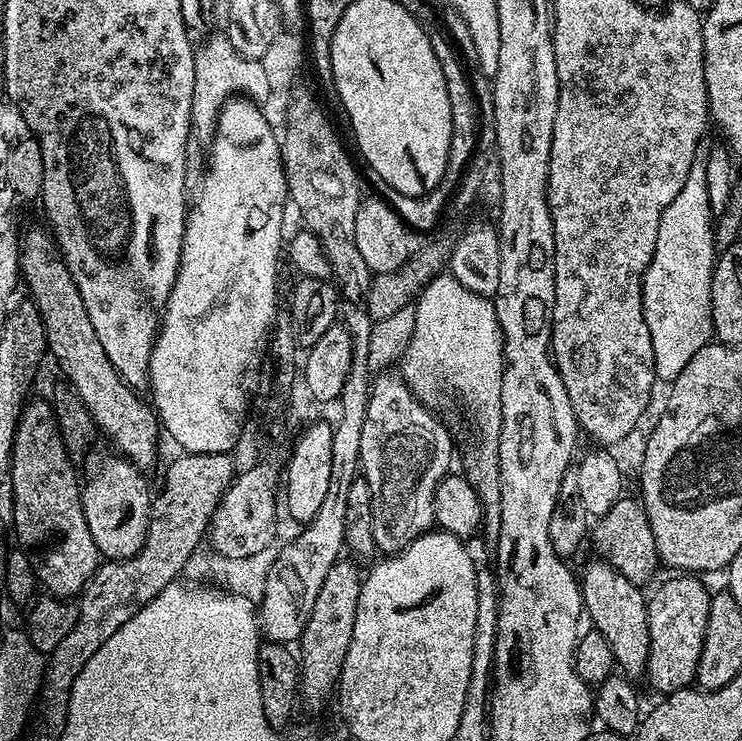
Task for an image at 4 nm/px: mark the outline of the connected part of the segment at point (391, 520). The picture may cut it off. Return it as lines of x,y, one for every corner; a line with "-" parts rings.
399,371
384,372
372,382
372,393
368,395
366,422
362,424
362,446
360,447
360,472
370,486
372,513
374,514
374,542
384,554
401,552
410,542
424,535
435,525
434,496
438,482
449,475
452,464
452,436
448,428
436,417
437,413
421,404
408,389

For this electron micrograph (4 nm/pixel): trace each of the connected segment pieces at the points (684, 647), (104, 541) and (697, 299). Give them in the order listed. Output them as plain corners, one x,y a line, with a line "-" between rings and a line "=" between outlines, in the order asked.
676,574
673,575
673,580
668,580
660,589
657,590
653,596
647,601
648,606
648,621
650,622
650,654
648,655
648,666
646,669
646,681
653,688
654,691
660,692
659,694
667,694
670,692
677,692
683,688
689,687
695,681
696,667
700,661
700,655
702,654
702,642
706,638
706,622
708,621
708,615
710,614
710,602
712,601
712,592
710,588
707,588
703,584
703,579
697,578
692,574
=
119,454
100,456
96,465
88,472
88,480
83,481
80,489
82,510
86,514
86,526
90,526
90,538
94,538
94,546
100,551
105,561
116,561
134,558
143,548
147,540
148,522
151,518
153,493
148,492
148,484
144,481
145,473
=
696,155
694,162
690,166
690,174
686,178
682,190
678,190
678,198
674,198
674,202
670,202
670,206
666,206
666,210
662,214
662,222
658,226
658,242
654,254
650,258
650,266
644,272
644,285
642,286
642,302
644,303
644,317
646,318
646,326
650,326
650,342
654,345
654,370
656,371
656,379
660,382
671,382
678,378
678,374
682,374
682,370
686,370
686,362
690,362
690,358
694,358
694,354
698,354
698,350
702,350
705,344
709,343
712,331
712,270
716,263
717,250
713,244
713,227
714,217
710,208
709,191
706,184
706,160
703,155

